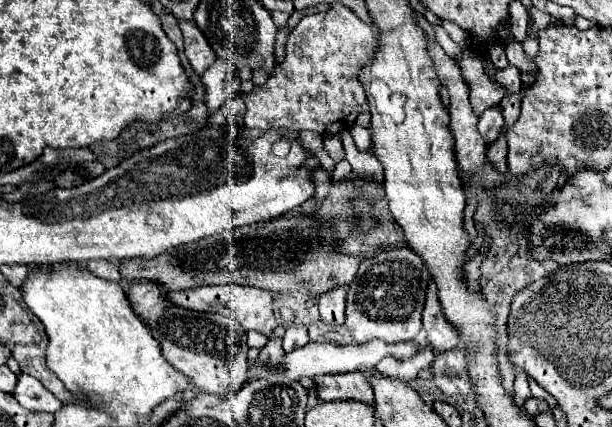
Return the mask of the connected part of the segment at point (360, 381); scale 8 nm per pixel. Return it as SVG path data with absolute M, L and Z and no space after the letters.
M355 370L349 374L327 374L327 376L315 376L319 398L325 402L331 400L359 400L367 402L369 406L375 404L373 400L373 388L369 384L369 378Z

